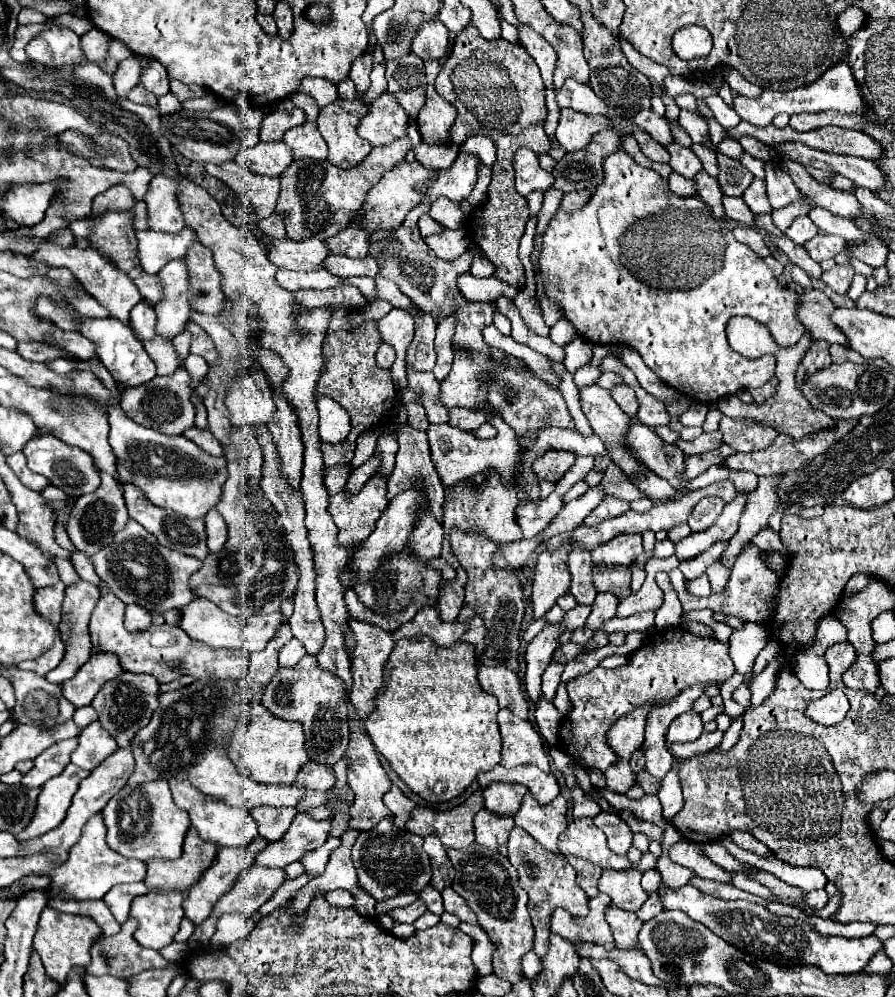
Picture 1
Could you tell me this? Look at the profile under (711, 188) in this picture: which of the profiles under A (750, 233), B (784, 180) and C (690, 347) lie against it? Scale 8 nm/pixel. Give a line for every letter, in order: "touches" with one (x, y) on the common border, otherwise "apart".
A: apart
B: apart
C: touches (703, 201)

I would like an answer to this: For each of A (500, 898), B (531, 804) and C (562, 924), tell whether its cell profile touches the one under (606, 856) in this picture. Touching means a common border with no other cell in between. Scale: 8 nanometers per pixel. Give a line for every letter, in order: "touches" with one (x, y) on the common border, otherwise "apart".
A: apart
B: touches (560, 837)
C: apart

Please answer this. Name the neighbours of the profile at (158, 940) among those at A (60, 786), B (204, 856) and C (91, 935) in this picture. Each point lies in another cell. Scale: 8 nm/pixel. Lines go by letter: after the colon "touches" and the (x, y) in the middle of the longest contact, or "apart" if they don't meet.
A: apart
B: touches (167, 892)
C: apart

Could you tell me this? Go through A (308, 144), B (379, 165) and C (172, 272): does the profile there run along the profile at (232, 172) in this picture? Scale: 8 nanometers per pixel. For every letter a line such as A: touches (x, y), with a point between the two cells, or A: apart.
A: apart
B: touches (278, 194)
C: apart

